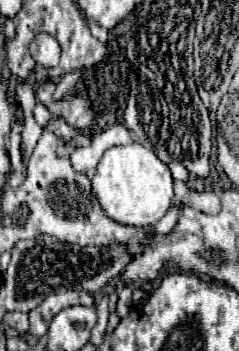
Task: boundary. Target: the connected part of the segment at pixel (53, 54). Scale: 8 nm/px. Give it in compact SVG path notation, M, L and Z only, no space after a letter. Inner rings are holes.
M37 34L29 46L31 56L43 66L57 66L59 62L59 44L49 34Z

